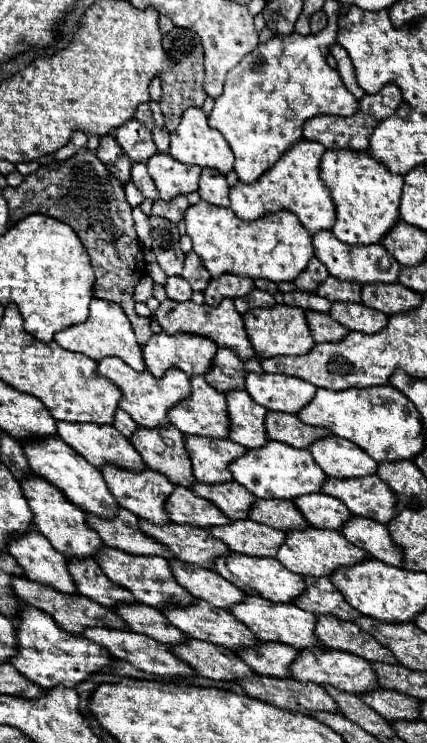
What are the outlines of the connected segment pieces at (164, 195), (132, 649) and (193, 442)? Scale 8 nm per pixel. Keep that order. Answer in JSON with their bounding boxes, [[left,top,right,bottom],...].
[[147,153,201,201],[83,627,193,677],[185,435,247,483]]

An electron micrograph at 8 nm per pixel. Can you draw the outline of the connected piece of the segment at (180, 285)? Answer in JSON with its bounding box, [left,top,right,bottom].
[165,277,193,301]

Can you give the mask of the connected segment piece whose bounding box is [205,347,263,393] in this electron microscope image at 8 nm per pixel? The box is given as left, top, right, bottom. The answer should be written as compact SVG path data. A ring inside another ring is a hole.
M219 347L213 361L211 361L209 371L205 373L205 381L213 389L227 393L227 389L243 389L245 387L245 373L249 373L249 371L255 371L255 373L263 371L255 357L241 361L233 349Z

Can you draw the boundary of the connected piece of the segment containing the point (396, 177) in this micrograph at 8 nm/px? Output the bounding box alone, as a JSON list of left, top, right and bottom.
[321,149,403,245]

